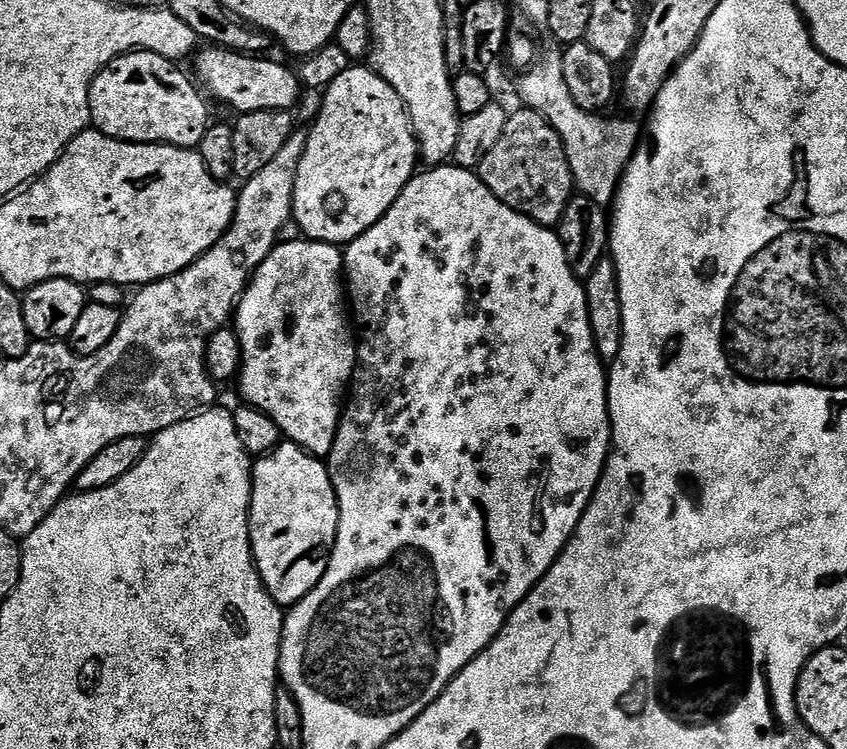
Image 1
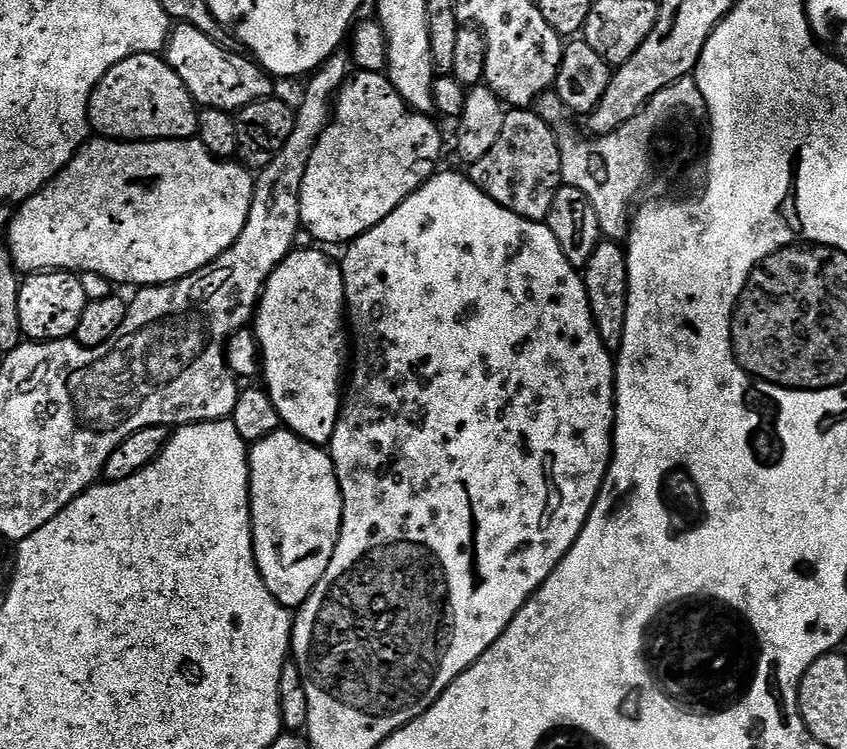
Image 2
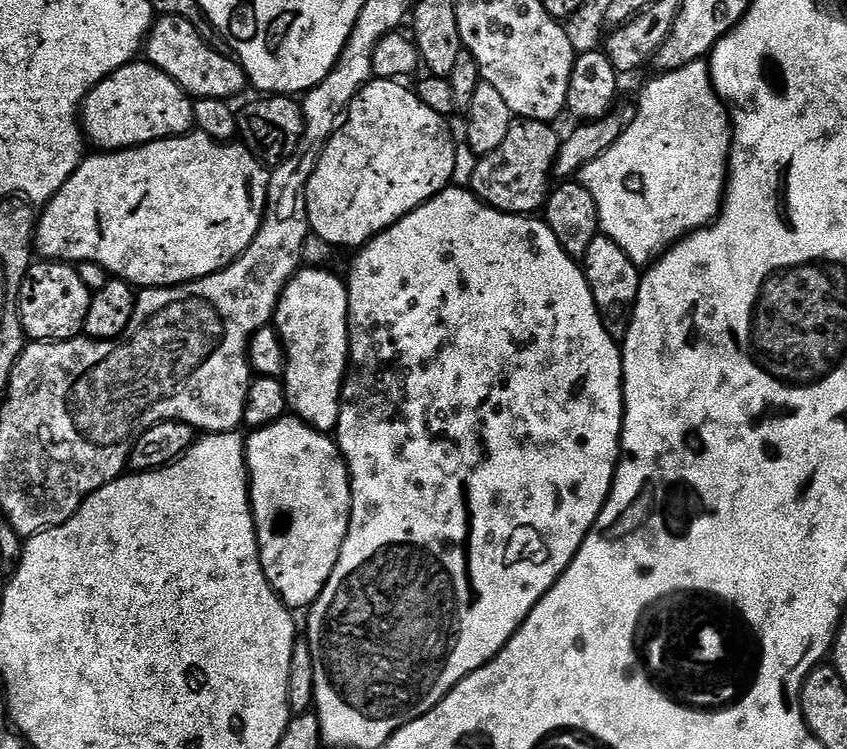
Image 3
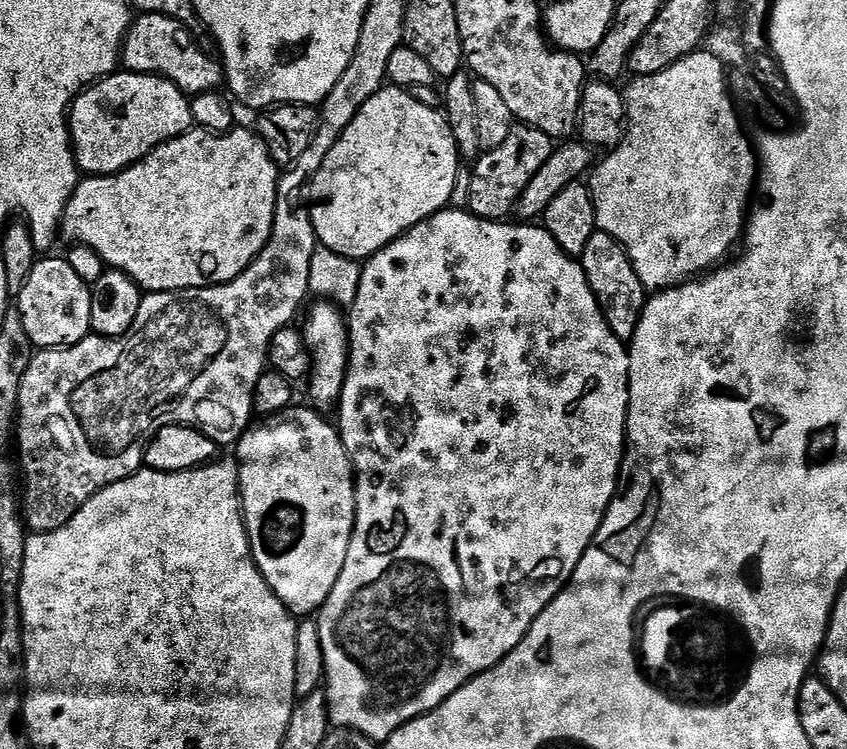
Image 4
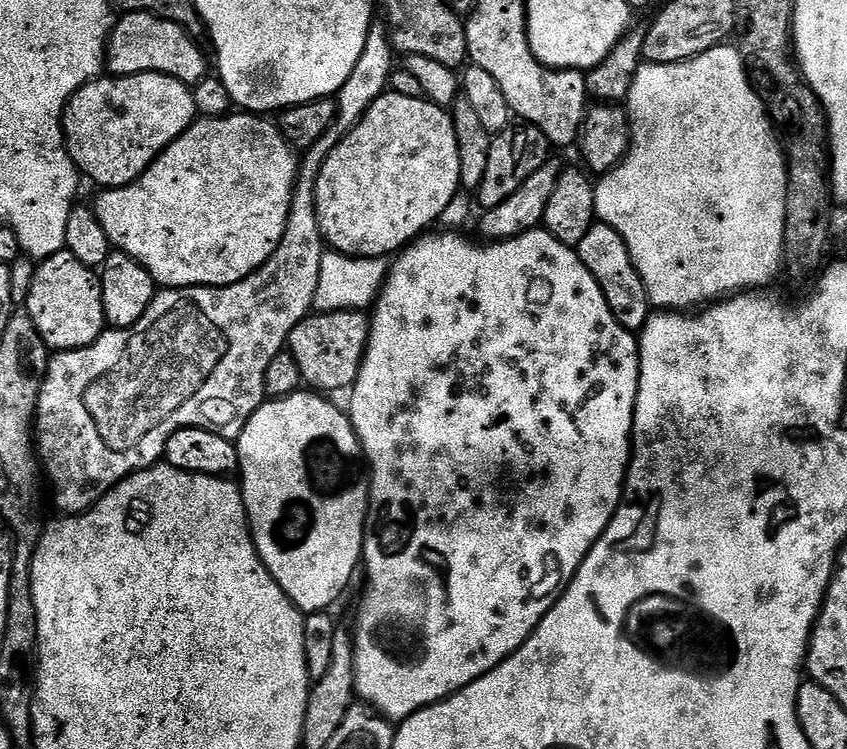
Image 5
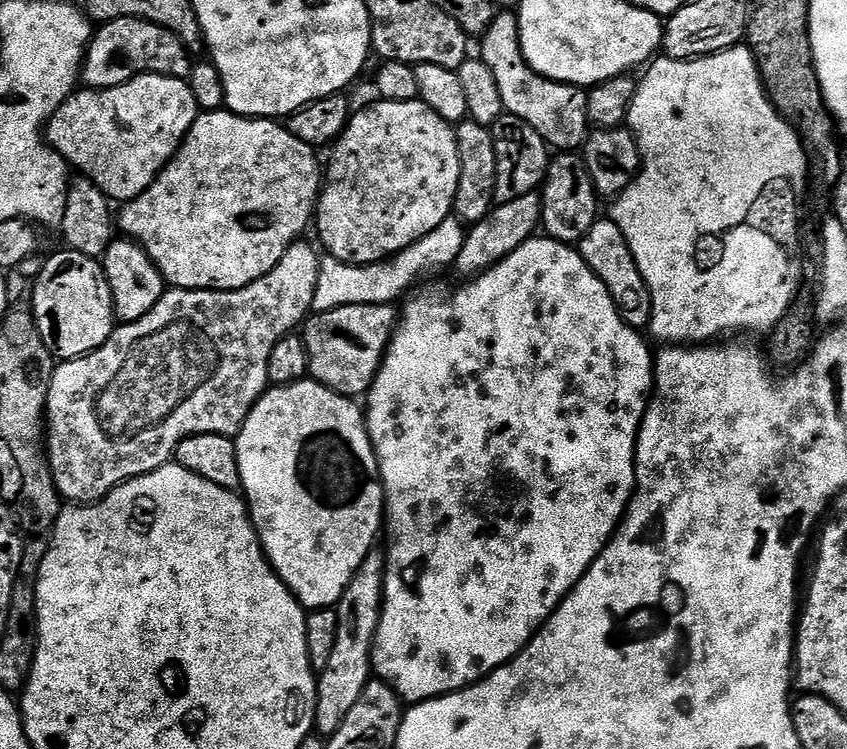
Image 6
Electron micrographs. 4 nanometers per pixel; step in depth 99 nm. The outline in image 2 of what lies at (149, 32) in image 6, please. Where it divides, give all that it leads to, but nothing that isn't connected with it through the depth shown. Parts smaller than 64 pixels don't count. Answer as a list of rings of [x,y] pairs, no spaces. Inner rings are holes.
[[[177,23],[171,29],[166,49],[166,59],[174,74],[182,78],[186,90],[200,108],[217,108],[233,114],[259,100],[273,95],[273,77],[269,76],[255,59],[231,52],[231,47],[215,44],[193,24]]]

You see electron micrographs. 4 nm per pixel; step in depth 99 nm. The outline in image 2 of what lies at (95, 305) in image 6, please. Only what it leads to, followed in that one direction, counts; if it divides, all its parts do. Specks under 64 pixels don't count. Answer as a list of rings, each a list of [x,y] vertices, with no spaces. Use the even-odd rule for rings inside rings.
[[[34,272],[25,275],[18,290],[18,322],[32,342],[66,340],[75,337],[78,318],[86,310],[88,298],[79,275],[70,272]]]

